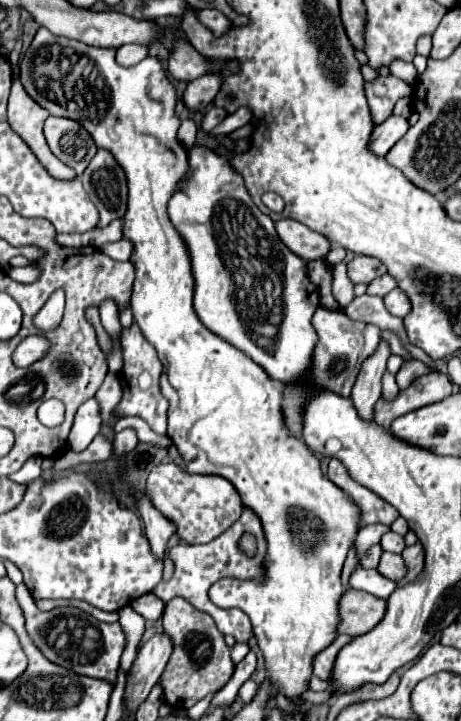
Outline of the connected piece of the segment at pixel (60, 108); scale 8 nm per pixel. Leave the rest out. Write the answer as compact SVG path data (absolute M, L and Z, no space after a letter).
M40 27L30 49L26 51L26 55L22 57L20 61L20 79L22 79L22 85L24 89L28 91L28 95L40 103L40 107L48 109L50 115L58 115L58 117L70 117L74 121L80 121L84 123L84 127L88 129L88 133L94 137L96 145L102 147L102 149L110 149L112 155L116 157L116 161L122 165L122 169L126 171L126 179L128 179L128 211L122 219L122 229L124 229L124 239L132 241L134 249L132 249L132 255L130 255L130 261L134 263L136 267L136 279L134 279L134 291L132 291L132 313L134 313L134 319L136 323L140 325L144 337L154 345L154 349L158 351L158 357L162 357L164 363L164 373L160 377L160 391L162 395L168 399L170 407L168 407L168 437L174 441L174 445L178 447L182 459L186 461L186 471L188 473L202 473L202 475L220 475L224 479L228 479L240 499L242 499L242 507L254 511L262 523L262 529L264 529L264 535L266 535L266 543L268 543L268 551L266 551L266 557L264 557L264 563L262 563L262 569L264 569L264 575L262 575L262 581L260 579L248 579L248 581L240 581L240 579L232 579L232 577L224 577L220 581L216 581L208 595L210 595L210 601L216 603L218 607L240 607L242 611L248 613L250 621L252 621L252 629L254 629L254 635L258 639L258 647L260 651L264 653L264 661L266 661L266 673L268 673L268 679L274 683L276 689L280 689L288 699L300 703L298 695L304 693L308 689L308 679L312 675L312 659L316 653L320 653L324 647L328 647L328 643L332 643L338 635L336 631L336 623L340 621L338 617L338 599L342 597L344 589L342 589L342 581L340 581L340 571L342 571L342 565L344 565L344 559L350 551L350 547L354 545L354 539L356 539L356 533L360 529L360 507L356 507L356 503L352 501L352 497L346 495L346 491L342 491L340 487L332 485L330 479L326 479L326 475L322 473L322 467L320 467L320 461L318 457L312 455L312 451L308 451L306 443L302 439L296 439L288 433L288 429L284 427L284 417L282 417L282 393L284 393L284 385L282 383L276 383L276 379L270 379L270 375L264 371L264 367L260 367L258 363L254 363L252 359L248 359L248 355L242 355L240 349L232 347L228 341L220 339L216 333L208 331L194 307L192 307L192 265L188 263L188 249L184 247L184 239L180 239L180 235L176 235L176 229L172 227L172 221L168 219L168 201L170 197L174 195L174 191L178 189L180 181L186 177L188 173L188 155L184 151L184 147L178 143L176 139L176 131L180 127L180 119L176 117L174 109L176 109L176 89L172 85L172 81L168 79L166 71L164 71L164 65L158 61L158 59L152 59L152 57L146 57L146 61L140 61L138 65L134 67L120 67L114 59L116 55L116 49L98 49L98 47L88 47L84 43L78 43L78 41L72 41L72 39L66 39L66 37L58 37L58 35L52 35L48 29Z

